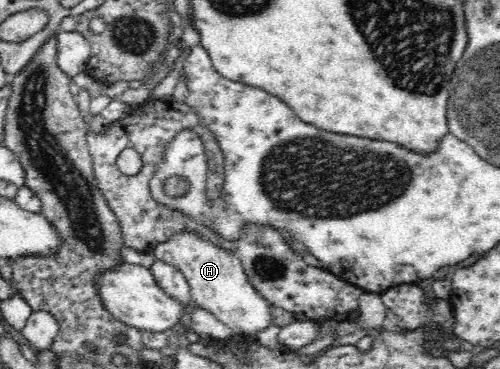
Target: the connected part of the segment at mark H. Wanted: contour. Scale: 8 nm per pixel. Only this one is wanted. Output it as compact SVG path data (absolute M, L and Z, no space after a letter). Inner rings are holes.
M189 232L175 234L169 241L157 244L150 252L155 259L183 272L189 282L189 293L193 301L231 328L236 336L253 338L275 324L269 308L271 303L251 285L241 260L235 254Z

